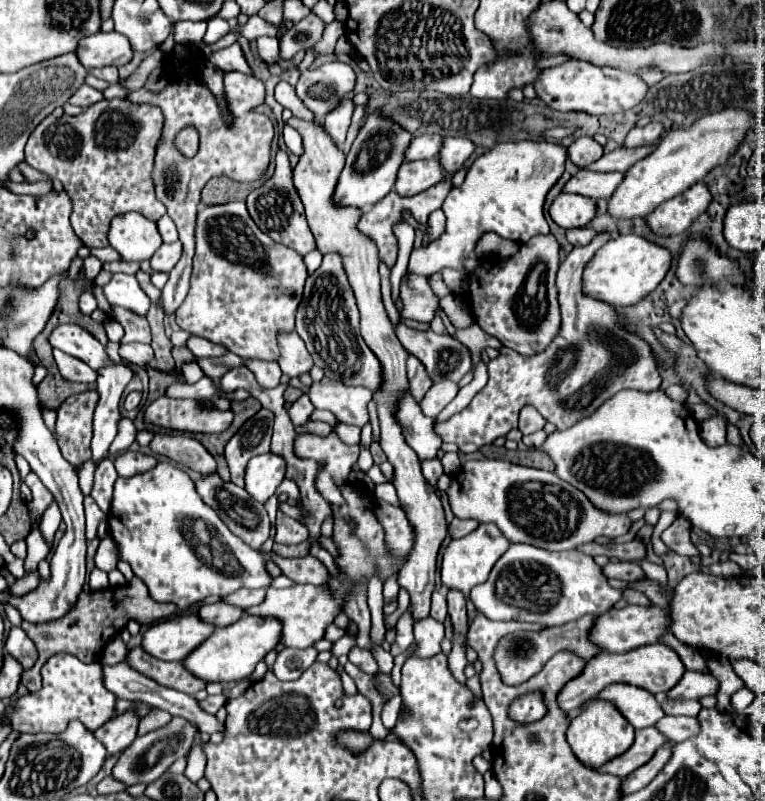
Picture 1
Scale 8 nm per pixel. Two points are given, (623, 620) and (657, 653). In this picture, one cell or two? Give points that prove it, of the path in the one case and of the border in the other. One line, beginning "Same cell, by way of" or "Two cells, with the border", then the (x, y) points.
Two cells, with the border (600, 651), (621, 654), (627, 653), (627, 651), (632, 651), (633, 649), (637, 649), (637, 647), (643, 647), (643, 645), (650, 645), (659, 642)

